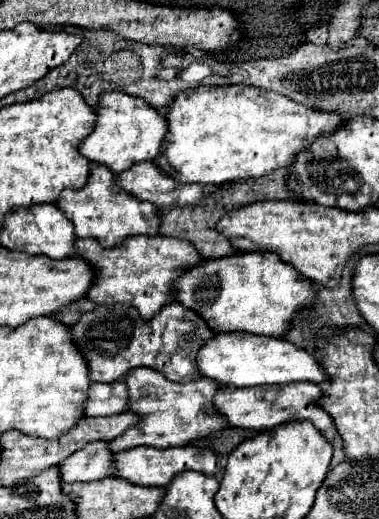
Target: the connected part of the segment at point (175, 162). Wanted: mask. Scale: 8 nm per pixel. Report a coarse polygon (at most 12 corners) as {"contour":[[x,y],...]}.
{"contour":[[256,86],[176,94],[154,164],[180,184],[288,168],[342,126]]}

